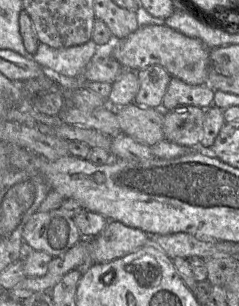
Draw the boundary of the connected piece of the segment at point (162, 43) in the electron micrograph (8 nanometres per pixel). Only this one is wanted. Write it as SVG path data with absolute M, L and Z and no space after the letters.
M161 22L141 25L124 39L114 40L112 57L125 70L139 71L150 65L162 66L171 77L176 77L190 85L207 83L207 65L210 49L199 39L188 37Z

